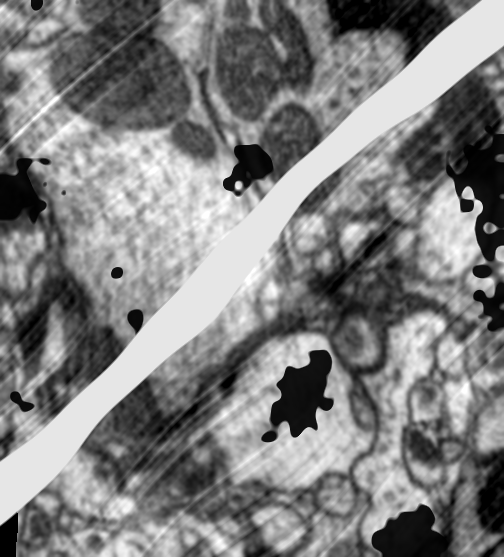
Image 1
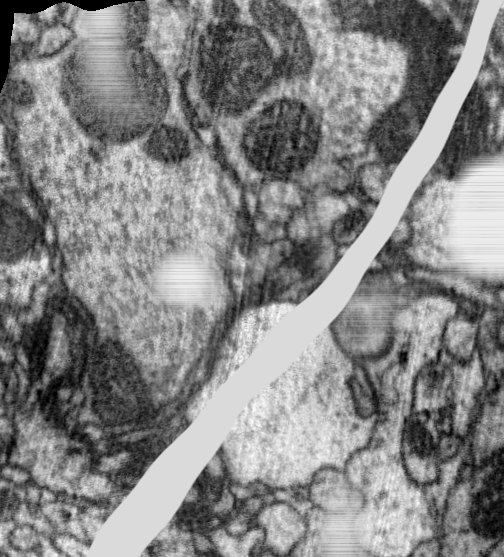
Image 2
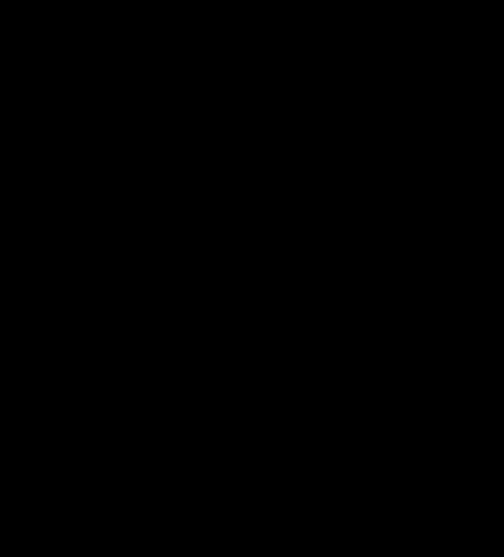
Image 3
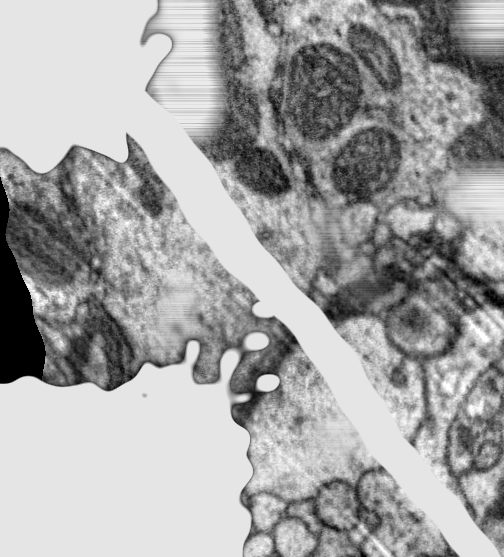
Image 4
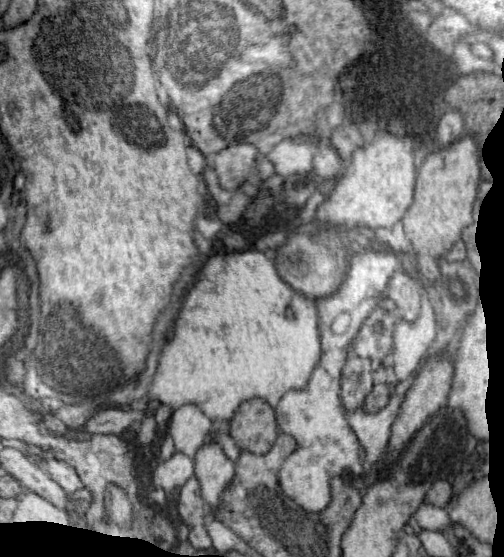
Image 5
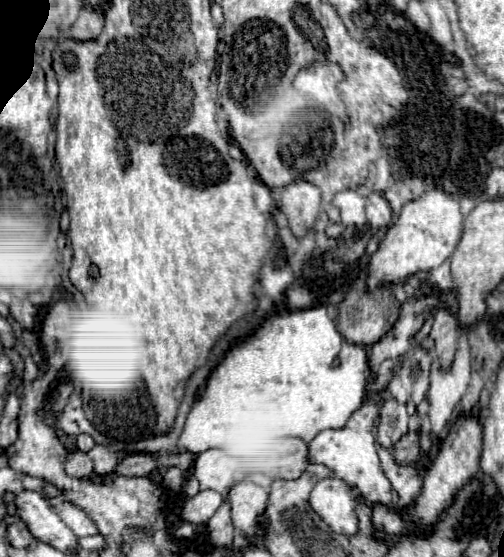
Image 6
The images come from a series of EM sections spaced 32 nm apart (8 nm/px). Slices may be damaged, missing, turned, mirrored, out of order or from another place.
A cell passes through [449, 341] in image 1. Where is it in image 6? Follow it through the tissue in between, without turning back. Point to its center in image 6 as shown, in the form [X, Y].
[444, 330]

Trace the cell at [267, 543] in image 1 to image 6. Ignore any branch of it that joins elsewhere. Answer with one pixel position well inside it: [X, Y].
[250, 504]

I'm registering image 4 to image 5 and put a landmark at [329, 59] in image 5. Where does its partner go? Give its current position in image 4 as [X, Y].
[440, 129]

